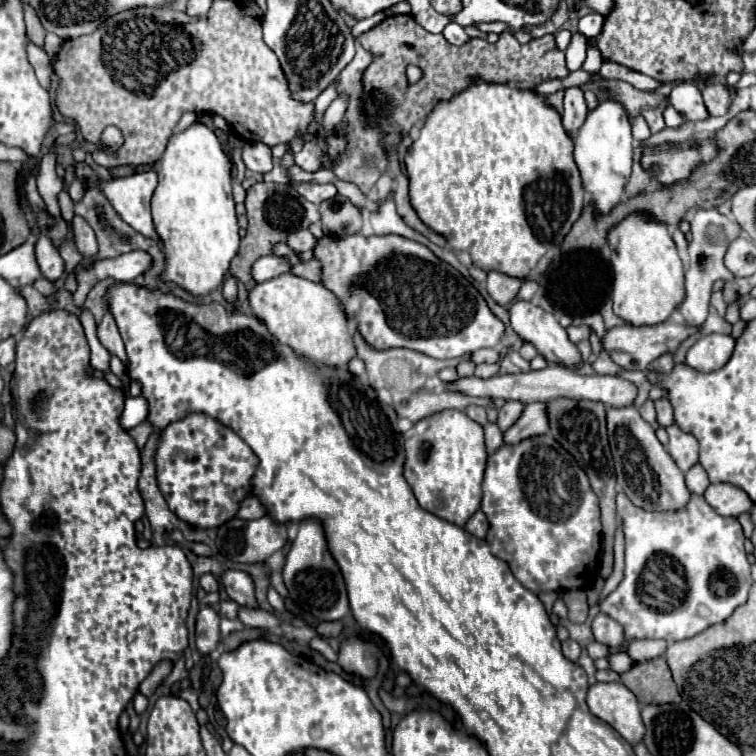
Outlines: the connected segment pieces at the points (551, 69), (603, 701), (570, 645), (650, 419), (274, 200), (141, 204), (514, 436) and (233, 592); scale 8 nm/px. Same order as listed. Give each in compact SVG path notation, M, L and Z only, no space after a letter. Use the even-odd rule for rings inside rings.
M393 15L383 19L379 25L369 29L359 37L361 45L379 55L377 61L369 65L363 77L363 89L365 89L365 111L367 119L371 125L377 125L383 129L385 139L387 139L387 153L389 153L389 173L395 177L395 201L399 203L397 213L405 219L405 223L419 231L421 235L429 237L435 245L445 247L445 239L437 233L433 233L411 209L409 205L409 181L407 177L401 175L397 155L393 147L401 141L403 135L407 135L419 121L423 121L433 107L439 101L449 101L457 93L461 93L465 87L469 87L475 81L485 81L485 83L509 83L509 85L519 85L519 87L529 87L535 81L545 81L545 79L555 79L555 77L567 77L567 65L565 65L565 53L555 47L553 35L543 35L539 39L531 39L529 43L521 45L511 31L505 31L499 35L495 43L489 43L485 39L471 39L469 43L455 47L451 45L443 35L433 35L425 31L421 25L411 15ZM413 63L423 69L423 79L417 81L415 85L407 85L405 77L405 67Z
M595 683L589 687L587 705L593 715L609 723L631 745L645 735L637 697L621 683Z
M567 639L567 641L563 641L563 655L569 659L569 661L577 661L579 659L579 653L581 653L581 647L579 647L579 643L575 643L573 639Z
M651 399L643 403L643 407L639 409L639 413L641 413L641 417L643 417L647 423L651 423L655 429L659 427L659 423L657 423L657 419L655 419L655 407L653 407L653 401L651 401Z
M255 183L253 187L247 189L247 199L245 199L245 209L247 209L247 219L249 219L249 227L247 227L247 235L245 239L241 239L241 247L237 257L231 261L231 269L229 273L237 279L241 279L247 289L255 287L255 281L251 279L251 265L263 257L271 253L271 247L279 241L285 241L285 237L293 231L299 229L307 229L311 223L319 221L319 211L313 203L309 203L305 197L301 197L293 187L289 185L279 185L279 183Z
M81 161L81 163L75 163L75 177L89 189L99 189L113 205L113 209L117 211L117 215L129 223L135 231L143 233L145 237L151 237L157 241L157 233L155 233L155 227L153 227L153 221L151 221L151 211L149 211L149 203L151 203L151 195L157 187L157 173L155 171L145 171L145 173L133 173L129 177L119 177L119 179L111 179L111 181L101 181L93 169Z
M527 403L521 417L503 433L503 441L507 445L515 445L517 441L535 437L535 435L545 435L549 431L549 421L547 421L547 409L545 403Z
M227 571L223 575L223 587L227 589L229 597L239 603L241 607L253 607L259 609L259 603L255 599L255 591L253 591L253 581L247 573L243 571Z

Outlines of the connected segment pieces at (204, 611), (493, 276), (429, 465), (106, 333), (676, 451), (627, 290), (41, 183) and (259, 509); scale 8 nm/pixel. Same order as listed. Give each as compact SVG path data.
M201 607L197 615L197 633L195 635L197 635L195 645L201 655L209 655L221 641L219 615L211 607Z
M491 271L487 277L487 293L497 305L507 305L517 295L519 287L521 287L521 279L507 277L497 271Z
M443 411L421 419L409 431L405 431L403 437L403 477L411 485L419 505L433 515L463 527L467 519L479 509L483 497L481 483L487 463L483 427L469 419L463 411Z
M107 311L107 313L103 315L103 321L101 321L99 327L97 327L97 337L99 337L101 345L103 345L109 353L117 355L117 357L123 361L123 365L129 369L129 359L127 359L125 347L123 347L123 341L121 341L121 335L119 335L119 329L117 329L117 323L115 323L111 311Z
M677 423L665 427L667 435L669 435L669 445L667 445L667 453L673 457L673 461L677 463L677 467L687 473L699 459L699 443L691 433L685 433L683 429L679 429Z
M633 213L609 231L609 249L613 267L611 301L615 315L635 327L667 321L685 299L683 263L667 225L653 221L647 215Z
M47 153L41 157L41 165L39 165L39 175L37 175L37 189L39 195L45 201L45 209L49 213L49 217L59 219L61 217L61 209L57 203L57 195L63 189L63 179L57 177L55 173L55 155Z
M249 495L249 497L243 499L243 503L241 503L239 511L237 511L237 517L239 517L239 519L259 519L259 517L263 517L265 513L267 513L265 505L261 505L261 501L259 501L257 497Z

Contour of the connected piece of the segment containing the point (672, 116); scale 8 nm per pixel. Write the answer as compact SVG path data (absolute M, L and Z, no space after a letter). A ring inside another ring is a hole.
M667 105L667 109L663 111L663 117L665 117L667 127L679 127L683 123L683 115L679 111L675 111L673 105Z

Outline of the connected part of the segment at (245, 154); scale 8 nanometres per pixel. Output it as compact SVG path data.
M245 143L241 149L241 157L243 157L243 163L247 165L249 171L267 173L273 169L271 149L263 143Z

